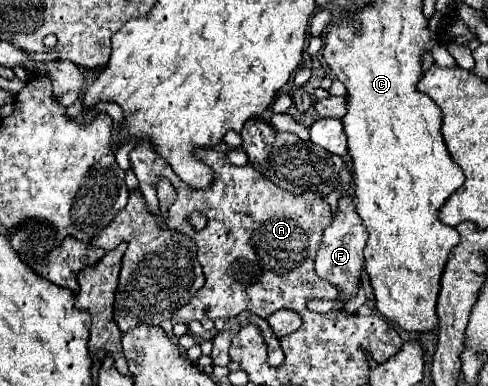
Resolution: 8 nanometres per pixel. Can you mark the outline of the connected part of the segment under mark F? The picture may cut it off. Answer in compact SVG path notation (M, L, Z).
M347 194L337 200L337 212L333 214L333 222L323 230L323 240L321 246L317 248L315 254L315 272L329 280L331 284L337 284L341 290L341 302L347 302L353 298L359 278L361 278L361 268L363 268L363 248L367 242L367 230L363 228L363 222L355 210L353 194Z

